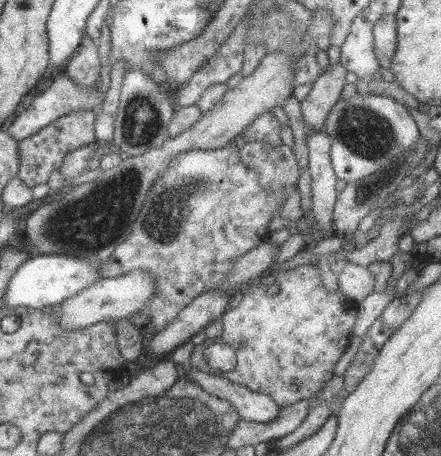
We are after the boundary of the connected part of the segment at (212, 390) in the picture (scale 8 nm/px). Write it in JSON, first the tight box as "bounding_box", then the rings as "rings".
{"bounding_box":[179,362,281,423],"rings":[[[191,362],[179,367],[182,375],[198,383],[206,392],[226,400],[238,410],[240,419],[249,422],[268,423],[278,417],[281,406],[267,394],[262,394],[216,373],[198,370]]]}

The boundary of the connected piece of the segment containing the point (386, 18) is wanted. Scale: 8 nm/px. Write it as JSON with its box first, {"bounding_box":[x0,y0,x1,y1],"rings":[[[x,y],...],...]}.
{"bounding_box":[373,14,397,68],"rings":[[[384,14],[373,28],[375,54],[380,66],[392,68],[392,57],[397,47],[397,19],[392,14]]]}

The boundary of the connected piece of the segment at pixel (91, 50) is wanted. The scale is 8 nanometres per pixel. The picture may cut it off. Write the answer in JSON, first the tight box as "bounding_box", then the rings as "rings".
{"bounding_box":[65,36,102,87],"rings":[[[86,36],[68,60],[65,70],[77,86],[94,87],[97,84],[102,70],[97,46],[98,43]]]}

